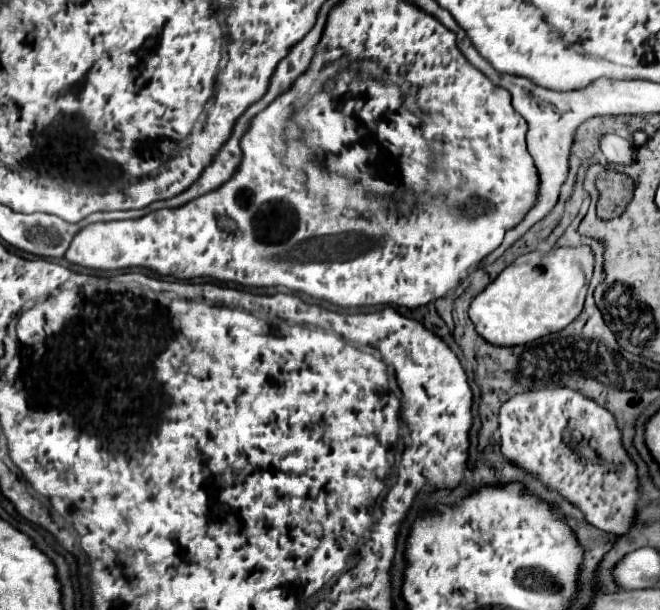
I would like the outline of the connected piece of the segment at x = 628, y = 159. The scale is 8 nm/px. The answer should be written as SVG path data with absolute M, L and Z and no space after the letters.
M605 136L601 138L601 152L605 154L609 164L617 164L617 166L631 166L635 160L635 148L629 140L623 140L619 136Z

